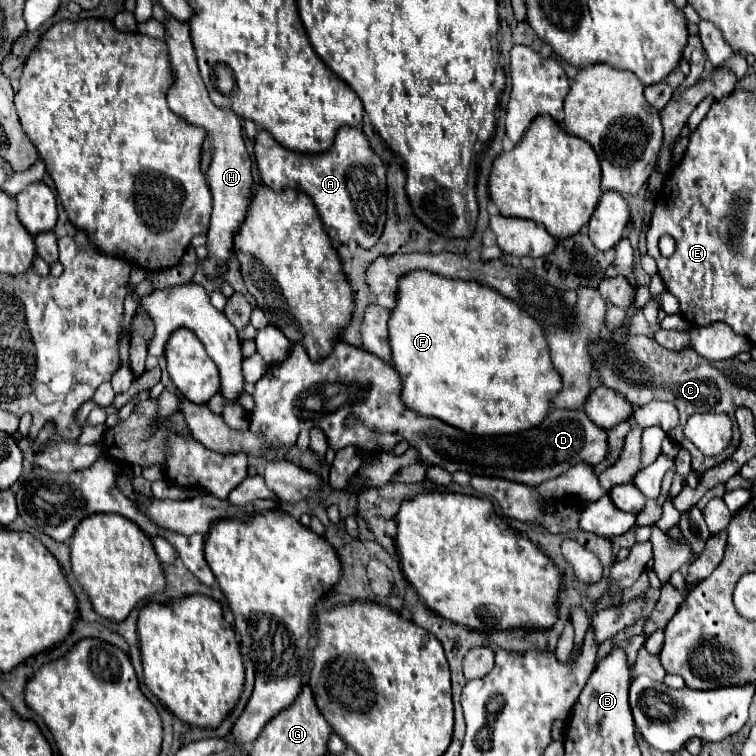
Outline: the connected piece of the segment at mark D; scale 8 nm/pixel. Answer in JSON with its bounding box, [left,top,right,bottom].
[249,340,608,486]

